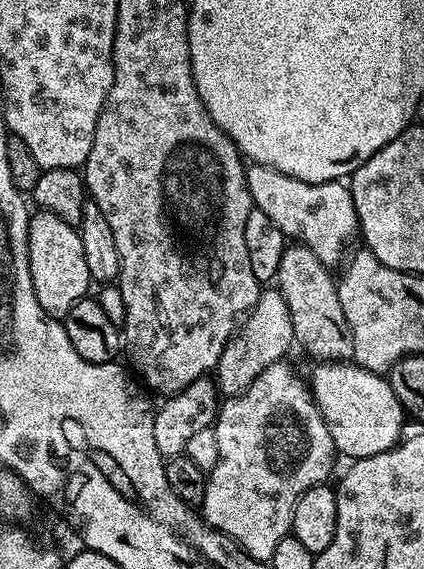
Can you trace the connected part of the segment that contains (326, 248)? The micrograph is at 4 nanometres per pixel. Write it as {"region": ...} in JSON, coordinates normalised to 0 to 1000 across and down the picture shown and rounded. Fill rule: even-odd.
{"region":[[[597,286],[583,290],[580,320],[601,366],[632,378],[637,390],[665,404],[672,418],[741,439],[743,450],[762,464],[790,467],[814,455],[811,434],[844,408],[835,348],[818,322],[781,316],[767,323],[733,323],[665,306],[637,292]]]}

